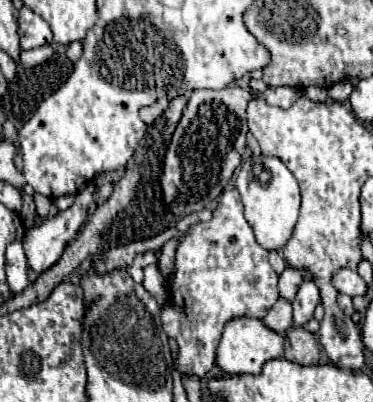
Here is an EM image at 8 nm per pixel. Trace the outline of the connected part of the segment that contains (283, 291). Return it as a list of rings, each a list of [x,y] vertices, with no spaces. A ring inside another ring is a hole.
[[[286,267],[284,273],[280,275],[280,283],[278,283],[280,295],[282,295],[284,299],[288,299],[288,301],[294,301],[300,283],[304,283],[306,279],[310,279],[308,271],[300,271],[300,269],[296,269],[296,267]]]

